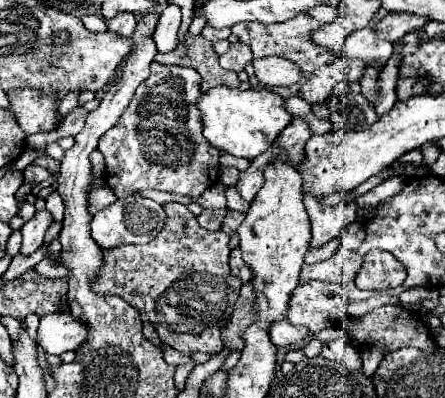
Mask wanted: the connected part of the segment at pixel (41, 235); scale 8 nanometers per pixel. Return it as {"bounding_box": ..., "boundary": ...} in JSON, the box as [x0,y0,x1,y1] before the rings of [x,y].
{"bounding_box":[21,209,53,255],"boundary":[[[41,209],[35,213],[33,219],[29,219],[23,227],[21,227],[21,233],[23,233],[23,243],[21,243],[21,253],[23,255],[29,255],[33,253],[45,239],[45,233],[49,229],[49,225],[53,223],[53,215],[47,211],[47,209]]]}

